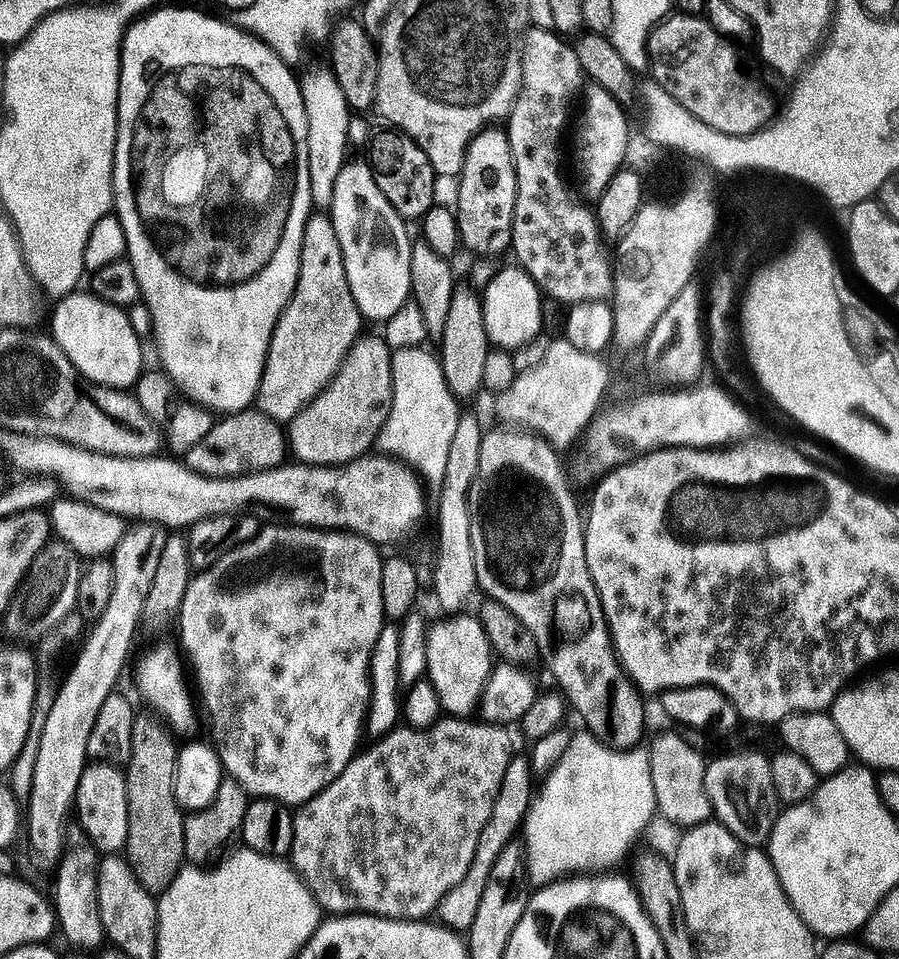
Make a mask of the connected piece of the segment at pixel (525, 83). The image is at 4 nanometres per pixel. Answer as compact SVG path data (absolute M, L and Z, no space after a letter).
M533 27L528 35L524 38L524 69L522 70L522 86L520 93L516 99L516 105L512 108L512 114L506 121L506 133L510 144L510 150L513 154L514 166L517 170L517 204L514 206L514 220L513 220L513 234L511 251L516 252L515 263L519 267L526 269L530 274L530 278L534 278L534 282L540 287L541 293L549 301L557 300L560 304L565 306L573 306L575 304L590 303L592 301L611 301L614 296L614 260L608 252L604 249L604 240L602 237L602 229L600 221L597 220L597 213L587 208L584 204L579 204L576 201L576 196L572 193L572 188L568 185L568 180L563 176L564 172L564 135L569 135L570 126L568 130L568 123L570 125L574 120L574 112L572 116L572 107L577 107L578 101L581 99L582 93L586 88L586 73L582 62L578 58L575 47L563 35L557 34L555 31L547 28Z

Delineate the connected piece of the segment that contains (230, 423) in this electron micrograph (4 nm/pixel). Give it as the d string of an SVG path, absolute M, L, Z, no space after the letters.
M241 410L217 419L216 425L190 450L186 463L190 470L210 478L234 478L248 472L278 468L289 459L290 449L285 429L259 410Z

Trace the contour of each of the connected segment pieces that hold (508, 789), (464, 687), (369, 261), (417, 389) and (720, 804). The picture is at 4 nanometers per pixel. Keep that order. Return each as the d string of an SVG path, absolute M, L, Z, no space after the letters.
M513 755L510 766L506 769L506 778L502 778L502 790L498 790L498 802L494 802L494 814L490 814L490 822L486 822L486 830L482 830L482 838L478 842L477 853L470 866L470 874L466 874L466 878L462 878L462 882L458 882L458 886L454 886L454 890L450 890L450 894L446 894L446 898L442 898L440 903L438 920L445 928L452 929L457 934L464 934L474 925L490 872L494 869L498 856L506 850L506 846L521 835L537 791L538 776L532 771L531 759L527 755Z
M460 614L455 618L442 618L428 629L426 680L437 691L443 711L452 718L468 718L480 707L480 700L494 667L494 653L486 630L482 630L475 615Z
M345 171L334 185L334 202L330 215L334 222L334 230L338 230L338 242L342 242L342 258L346 258L346 278L350 282L350 290L354 294L354 302L358 302L358 310L364 315L365 321L380 320L387 322L402 310L402 306L410 303L412 296L410 262L413 237L408 237L409 225L390 206L386 194L382 194L380 184L374 182L374 172Z
M421 346L419 348L397 348L393 351L394 398L386 426L380 431L378 448L383 455L408 465L413 472L422 477L423 483L429 489L440 490L446 478L450 446L453 445L455 436L458 401L446 382L446 374L440 365L439 355L435 351L427 352L426 349L427 347Z
M736 752L733 756L720 756L711 761L706 770L706 794L712 803L715 819L738 842L751 848L763 849L772 837L782 805L774 790L771 759L760 752Z

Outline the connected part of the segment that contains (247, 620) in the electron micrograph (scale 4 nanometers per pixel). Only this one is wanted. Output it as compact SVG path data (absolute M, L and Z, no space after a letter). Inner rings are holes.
M268 526L261 530L252 540L246 541L246 543L240 547L226 554L216 565L210 566L209 569L193 575L192 585L186 590L186 598L182 602L180 615L178 617L181 644L179 644L179 647L182 649L183 659L190 669L191 679L192 676L196 679L196 692L200 695L200 704L204 707L204 716L208 719L208 732L212 735L210 740L215 747L216 753L220 756L220 761L222 762L225 773L227 773L231 779L238 781L238 783L247 790L249 797L262 800L276 800L280 804L289 806L308 804L315 796L322 794L322 790L326 790L326 786L333 784L346 770L346 766L350 766L350 762L361 751L362 743L360 744L360 739L365 739L368 711L372 705L372 659L374 658L374 646L378 646L378 634L382 634L382 630L386 627L386 617L382 602L382 570L385 557L383 555L380 556L380 552L381 549L373 544L372 541L365 540L362 536L354 536L351 532L329 532L319 528ZM224 712L229 712L229 714L232 715L232 720L226 721L225 724Z

